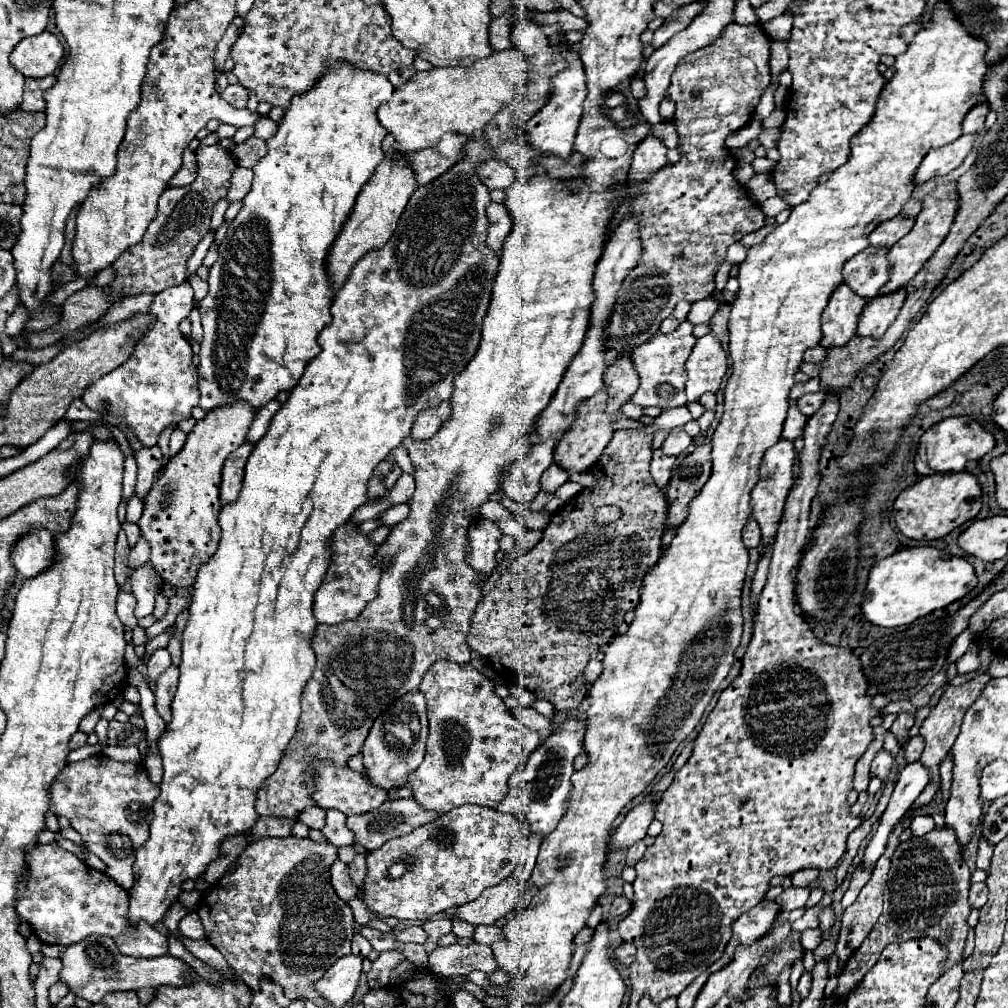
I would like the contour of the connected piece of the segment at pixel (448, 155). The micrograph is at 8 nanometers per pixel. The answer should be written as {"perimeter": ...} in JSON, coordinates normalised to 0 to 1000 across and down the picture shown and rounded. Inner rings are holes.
{"perimeter":[[[440,133],[437,143],[433,147],[423,147],[419,151],[403,153],[403,159],[407,161],[415,183],[425,183],[431,177],[444,171],[450,163],[454,163],[460,157],[460,143],[466,139],[466,135],[454,135],[454,133]]]}

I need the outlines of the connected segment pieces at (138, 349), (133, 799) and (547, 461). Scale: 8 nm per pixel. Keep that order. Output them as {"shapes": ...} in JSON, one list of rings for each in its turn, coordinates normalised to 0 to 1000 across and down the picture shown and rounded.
{"shapes":[[[[187,280],[171,284],[155,292],[149,308],[155,312],[155,319],[143,335],[139,335],[129,351],[129,357],[111,367],[109,371],[97,375],[81,393],[81,399],[101,411],[119,413],[127,419],[143,443],[157,439],[157,433],[167,423],[177,423],[181,417],[190,413],[190,405],[198,401],[196,389],[196,365],[190,361],[188,339],[177,327],[179,317],[183,317],[192,306],[192,292]]],[[[95,748],[65,758],[48,786],[50,804],[56,810],[65,810],[69,813],[69,819],[81,829],[81,837],[107,859],[105,867],[127,883],[133,877],[131,857],[135,843],[147,831],[151,798],[157,790],[157,780],[149,776],[141,756],[115,756],[103,748]]],[[[546,435],[538,440],[528,442],[528,448],[522,456],[506,460],[506,468],[500,476],[500,490],[506,496],[514,498],[520,506],[526,504],[526,498],[536,488],[536,474],[550,456],[550,444],[552,438]]]]}

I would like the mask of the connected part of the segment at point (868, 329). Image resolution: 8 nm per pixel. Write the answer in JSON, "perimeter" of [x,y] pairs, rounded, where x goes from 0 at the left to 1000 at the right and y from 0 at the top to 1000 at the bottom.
{"perimeter":[[[899,288],[865,296],[865,300],[857,306],[853,313],[850,331],[854,334],[874,335],[879,325],[889,317],[897,298],[899,298]]]}

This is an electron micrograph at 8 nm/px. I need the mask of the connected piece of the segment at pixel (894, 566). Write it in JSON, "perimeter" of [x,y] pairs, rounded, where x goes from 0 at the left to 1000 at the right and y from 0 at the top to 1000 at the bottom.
{"perimeter":[[[925,542],[897,544],[865,562],[855,607],[869,621],[897,621],[956,593],[968,579],[970,573],[966,569],[966,562],[960,556],[937,552]]]}

